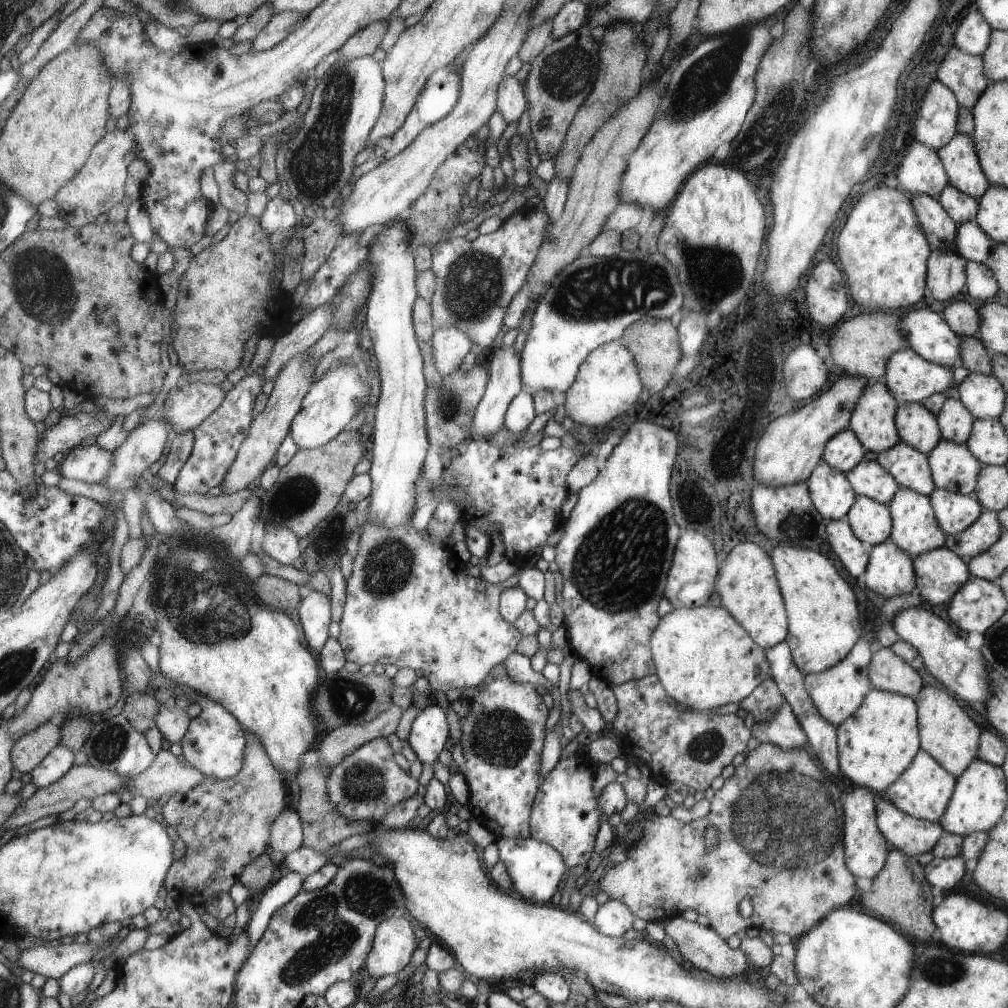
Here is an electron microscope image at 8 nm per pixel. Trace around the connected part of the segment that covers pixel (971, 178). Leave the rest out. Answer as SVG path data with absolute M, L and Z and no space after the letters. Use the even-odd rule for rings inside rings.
M956 133L936 153L947 171L948 184L973 198L981 197L988 188L988 179L981 170L975 143L968 134Z

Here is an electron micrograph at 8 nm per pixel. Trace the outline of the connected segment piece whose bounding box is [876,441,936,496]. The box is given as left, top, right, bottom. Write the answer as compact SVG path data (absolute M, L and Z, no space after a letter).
M896 442L891 449L879 453L876 461L892 474L899 488L905 487L925 496L936 488L927 455L908 443Z

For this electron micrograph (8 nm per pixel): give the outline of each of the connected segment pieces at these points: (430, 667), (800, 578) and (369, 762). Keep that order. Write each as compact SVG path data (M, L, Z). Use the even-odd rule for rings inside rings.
M411 515L409 518L396 527L384 527L380 523L376 523L367 519L364 524L358 527L358 542L357 542L357 554L353 558L353 566L351 568L351 576L346 583L346 595L345 602L342 608L342 615L338 620L339 636L337 636L337 642L341 647L344 654L344 659L361 666L363 664L377 664L383 665L393 664L397 668L409 667L413 669L419 676L423 676L428 680L428 684L431 690L441 690L441 692L447 692L449 688L461 688L475 687L481 684L487 674L491 672L495 666L505 661L508 654L511 654L516 645L521 640L521 633L516 629L513 623L506 620L499 611L499 598L501 592L510 586L517 585L517 572L512 576L503 580L502 582L491 584L481 577L475 575L473 578L469 578L466 572L463 572L461 568L461 562L457 560L457 555L450 548L439 548L425 542L421 538L421 534L415 530L411 523Z
M777 546L771 550L777 582L783 591L788 619L785 637L795 666L804 674L820 673L847 656L861 636L855 596L831 562L809 549Z
M377 737L351 754L344 756L330 768L325 781L325 790L329 802L342 816L356 821L368 820L371 824L379 824L385 814L399 801L411 797L415 792L417 781L409 778L393 760L391 746L385 737Z

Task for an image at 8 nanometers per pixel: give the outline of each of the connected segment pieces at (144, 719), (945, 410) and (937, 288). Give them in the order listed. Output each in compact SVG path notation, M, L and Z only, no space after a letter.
M132 693L126 697L123 711L131 724L142 733L146 733L156 724L161 699L149 693Z
M947 397L936 414L936 421L939 423L941 439L959 444L971 436L974 418L960 399Z
M930 249L927 256L927 288L935 300L943 302L963 291L966 285L965 261L953 251Z

